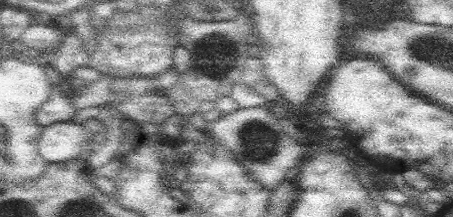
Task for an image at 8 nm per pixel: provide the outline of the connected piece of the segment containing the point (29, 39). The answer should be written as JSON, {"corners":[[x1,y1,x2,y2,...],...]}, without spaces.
{"corners":[[34,22,30,28,24,30,21,39,25,49,42,51,51,56,60,49,62,42,67,38,66,34,76,34,75,29,67,23,64,27,59,27,56,22,50,25]]}

